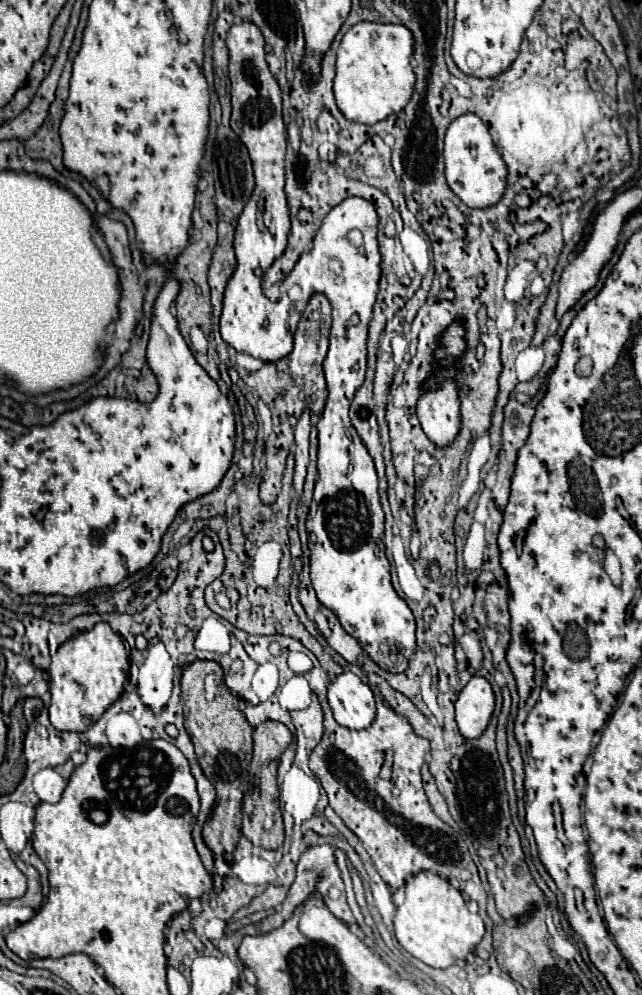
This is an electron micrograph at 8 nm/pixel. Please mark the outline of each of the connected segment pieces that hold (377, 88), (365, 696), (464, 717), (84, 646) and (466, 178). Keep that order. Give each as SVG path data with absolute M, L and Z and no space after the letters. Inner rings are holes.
M359 22L355 24L341 40L337 50L337 64L335 64L335 80L333 80L333 92L335 102L343 116L351 122L361 124L375 124L383 120L389 114L401 112L405 104L409 102L413 94L415 84L415 72L411 68L411 56L413 56L413 36L411 32L401 24L377 24L377 22Z
M343 672L329 684L329 706L335 720L349 730L369 728L375 720L375 696L353 672Z
M473 676L455 702L455 718L459 730L467 738L479 738L495 710L495 694L483 676Z
M99 622L95 628L77 632L53 654L49 668L49 692L51 708L49 720L61 732L85 732L101 714L121 696L127 680L129 656L117 632L107 622Z
M473 113L461 115L451 122L444 139L443 156L445 162L445 177L451 190L470 208L489 208L497 204L505 192L507 184L507 166L499 152L495 150L495 144L489 136L487 126L481 122L481 118Z

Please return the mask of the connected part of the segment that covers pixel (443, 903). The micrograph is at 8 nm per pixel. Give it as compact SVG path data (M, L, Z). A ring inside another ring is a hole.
M419 872L405 884L405 902L397 908L393 922L399 944L433 968L449 968L457 960L465 960L485 932L481 916L467 910L461 892L433 872Z

